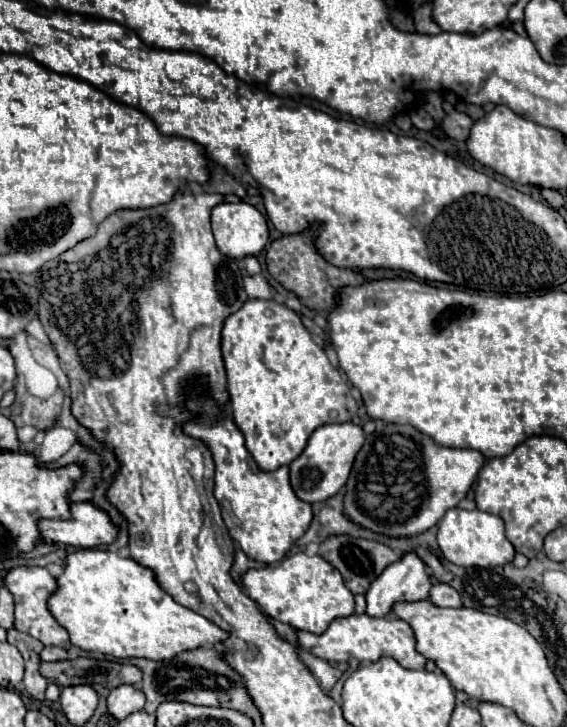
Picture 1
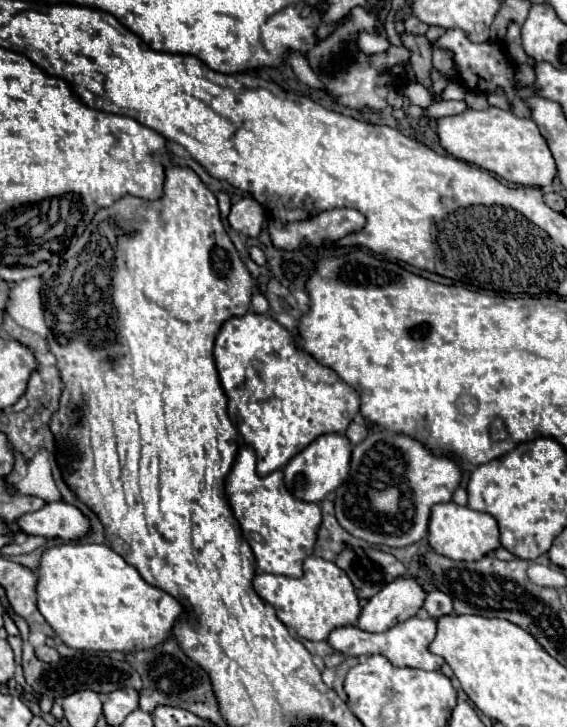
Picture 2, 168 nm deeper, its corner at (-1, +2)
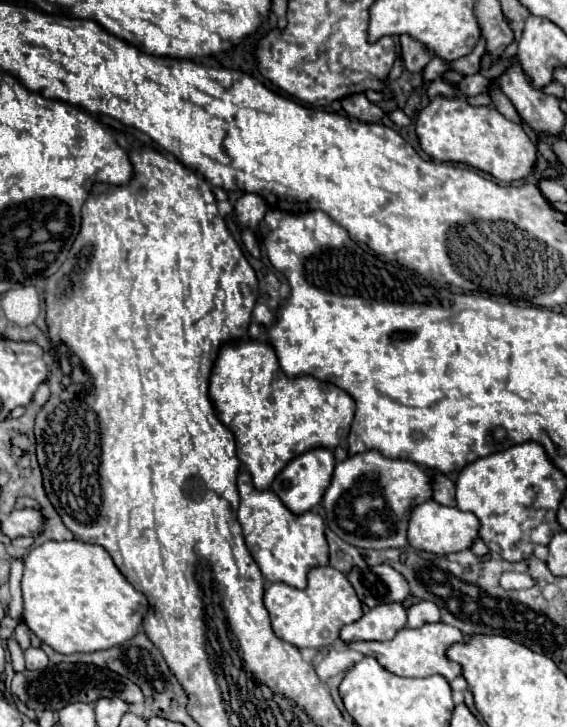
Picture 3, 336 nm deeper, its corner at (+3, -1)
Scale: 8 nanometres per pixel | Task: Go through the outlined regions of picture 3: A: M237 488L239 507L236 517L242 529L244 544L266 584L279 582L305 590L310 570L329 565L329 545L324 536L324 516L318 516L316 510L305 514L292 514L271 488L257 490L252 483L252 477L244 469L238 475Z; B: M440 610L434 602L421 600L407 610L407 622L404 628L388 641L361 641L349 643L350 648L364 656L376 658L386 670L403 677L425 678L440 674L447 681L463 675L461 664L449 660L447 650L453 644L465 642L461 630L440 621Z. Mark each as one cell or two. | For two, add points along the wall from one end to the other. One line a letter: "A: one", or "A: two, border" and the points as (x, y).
A: one
B: two, border (439, 621), (428, 622), (415, 628), (405, 627)

